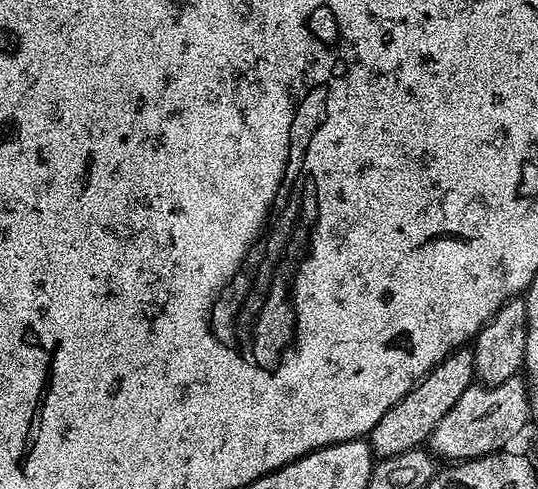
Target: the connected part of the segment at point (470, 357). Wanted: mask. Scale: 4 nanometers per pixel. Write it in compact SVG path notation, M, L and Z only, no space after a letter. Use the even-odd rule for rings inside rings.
M459 349L438 366L433 367L428 374L416 384L408 394L400 397L380 421L371 429L368 442L378 459L387 459L396 453L408 453L408 449L422 447L429 440L436 425L444 418L444 413L460 401L464 389L468 389L474 382L474 353L470 349Z

